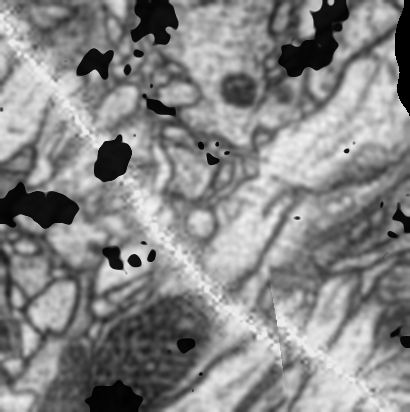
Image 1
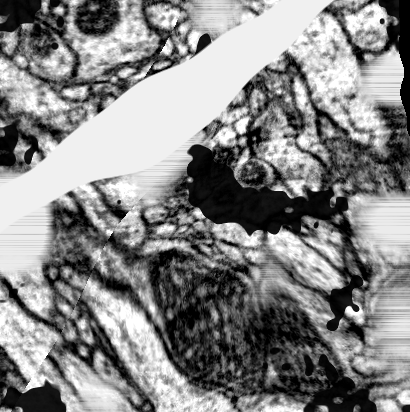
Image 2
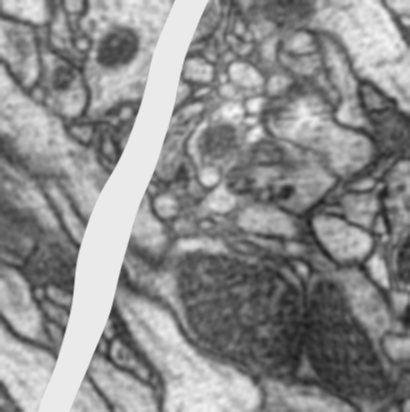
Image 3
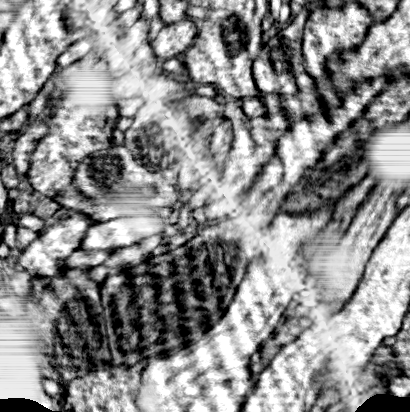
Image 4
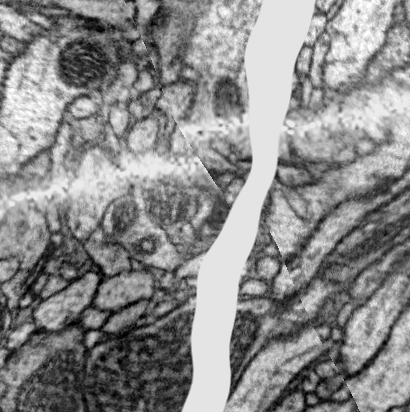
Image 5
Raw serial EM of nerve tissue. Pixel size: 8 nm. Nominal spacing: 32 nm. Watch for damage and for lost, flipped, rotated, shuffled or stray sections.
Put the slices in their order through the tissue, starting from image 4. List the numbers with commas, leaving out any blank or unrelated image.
4, 5, 2, 3, 1

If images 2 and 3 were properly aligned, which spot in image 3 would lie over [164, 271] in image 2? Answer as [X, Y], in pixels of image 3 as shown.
[191, 271]

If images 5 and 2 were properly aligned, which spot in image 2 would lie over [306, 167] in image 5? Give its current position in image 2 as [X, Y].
[65, 86]

